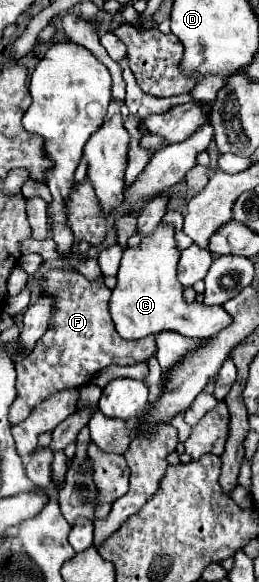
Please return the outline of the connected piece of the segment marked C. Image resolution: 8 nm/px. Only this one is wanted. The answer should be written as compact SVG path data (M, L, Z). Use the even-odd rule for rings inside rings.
M160 223L150 235L142 237L142 243L134 249L124 249L118 283L110 297L110 315L114 329L122 339L144 339L148 335L158 335L162 331L176 331L192 339L208 339L230 325L230 315L224 307L208 307L198 301L186 303L182 297L182 285L176 279L176 265L180 259L180 249L174 239L174 227L170 223Z

